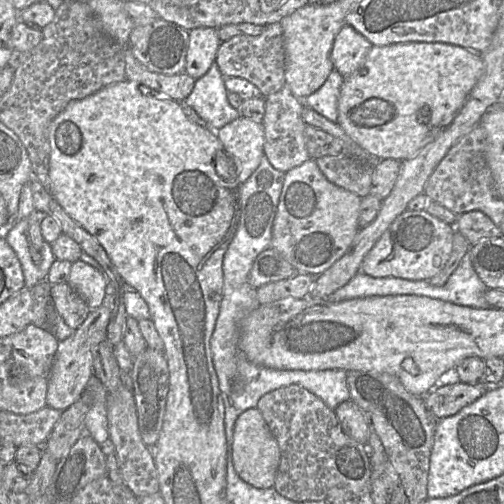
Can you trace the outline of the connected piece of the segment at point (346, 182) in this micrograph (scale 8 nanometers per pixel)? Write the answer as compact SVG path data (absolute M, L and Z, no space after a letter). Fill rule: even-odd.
M346 152L313 160L331 183L353 192L360 198L370 194L372 175L378 160Z

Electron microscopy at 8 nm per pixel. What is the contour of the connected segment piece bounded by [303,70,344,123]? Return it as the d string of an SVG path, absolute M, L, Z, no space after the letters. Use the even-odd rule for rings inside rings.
M333 70L322 87L303 99L304 105L312 108L328 120L337 123L338 103L343 79L337 70Z

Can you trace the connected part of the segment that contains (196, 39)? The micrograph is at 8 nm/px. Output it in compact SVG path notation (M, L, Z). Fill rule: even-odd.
M201 27L190 30L185 72L195 80L203 77L215 62L221 43L218 29Z

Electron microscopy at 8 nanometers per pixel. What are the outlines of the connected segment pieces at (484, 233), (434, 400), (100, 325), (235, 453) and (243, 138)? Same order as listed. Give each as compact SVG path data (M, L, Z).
M480 211L457 216L453 226L471 246L484 239L503 236L500 229Z
M456 382L434 387L425 397L426 408L438 420L452 416L487 392L487 383Z
M106 295L106 300L99 308L90 310L84 322L76 328L68 338L58 342L55 358L48 378L46 403L49 407L60 411L65 410L79 399L83 391L88 386L88 382L93 375L92 347L106 339L106 329L112 308L113 296L107 297Z
M250 408L239 415L235 422L232 443L232 461L238 476L254 488L271 488L275 482L280 457L279 445L261 412L257 408Z
M240 116L224 127L215 130L236 166L236 182L244 183L259 166L264 156L265 131L263 123Z

